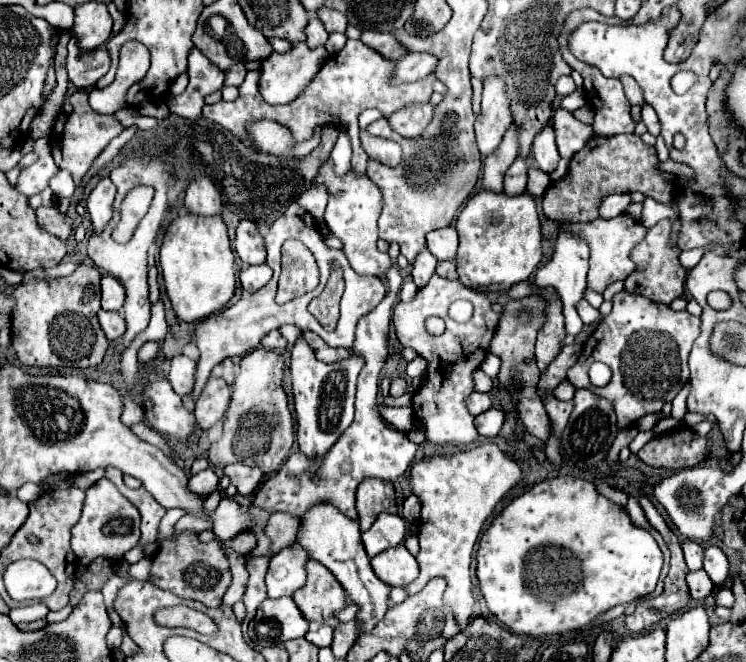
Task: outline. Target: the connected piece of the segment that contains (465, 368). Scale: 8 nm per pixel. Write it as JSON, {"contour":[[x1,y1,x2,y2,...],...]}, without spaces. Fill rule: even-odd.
{"contour":[[438,274,430,278,430,282,418,290,416,298,410,302,398,302,392,312,392,324,396,328,398,342,402,346,414,348,420,356,428,360,426,382,414,394,412,408,416,420,426,428,426,440,432,444,454,444,454,446,468,446,478,438,474,428,474,416,464,406,464,398,472,394,472,372,484,360,486,348,498,328,500,314,490,308,488,296,466,288,460,280,446,280],[454,300,468,300,474,306,474,314,466,324,458,324,448,316,448,308],[438,316,446,322,446,330,440,336,432,336,426,330,426,318]]}

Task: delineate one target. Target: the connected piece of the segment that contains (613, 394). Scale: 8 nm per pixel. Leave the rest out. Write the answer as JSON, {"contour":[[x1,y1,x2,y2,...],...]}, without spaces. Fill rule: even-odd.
{"contour":[[624,290,618,292,612,302,614,302,614,308,612,308,610,316,606,316,598,324,598,328,592,332,592,336,584,342,584,350,582,350,578,362,568,370,568,380,576,388,588,388,594,394,598,394,600,398,610,400,618,414,618,426,624,428,624,426,634,426,638,422,638,418,642,418,644,414,660,412,662,406,666,402,672,402,674,396,684,388,684,384,688,382,688,354,700,332,700,318,696,318,688,312,674,312,666,304,654,304,654,302,646,300,644,296,634,296],[598,360,608,364,608,368,612,370,610,382,602,388,592,386,590,378,588,378,590,364,598,362]]}

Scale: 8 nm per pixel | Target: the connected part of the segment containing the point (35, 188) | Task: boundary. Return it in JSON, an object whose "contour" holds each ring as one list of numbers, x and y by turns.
{"contour":[[38,138,38,156,40,160,34,162,32,166,22,168,18,182,16,182,16,190,24,196,34,196,38,192,42,192,48,186,48,180,58,172,58,166,52,160,50,154,50,140,48,138]]}

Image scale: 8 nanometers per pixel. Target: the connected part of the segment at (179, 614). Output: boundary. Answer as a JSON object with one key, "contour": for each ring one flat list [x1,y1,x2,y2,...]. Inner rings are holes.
{"contour":[[187,606,160,608,160,610,156,610,154,620,158,626,190,628,190,630,194,630,198,634,206,634,206,636,215,635,218,632,218,627,211,618]]}

